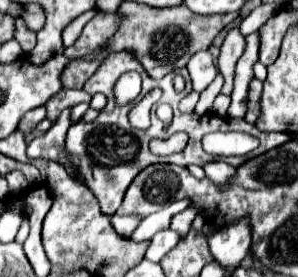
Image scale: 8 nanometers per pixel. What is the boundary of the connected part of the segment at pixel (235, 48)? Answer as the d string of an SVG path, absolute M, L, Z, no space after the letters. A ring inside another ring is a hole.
M233 27L225 37L225 41L221 45L221 55L217 59L217 67L219 67L221 75L225 77L225 83L221 89L223 95L231 95L231 91L233 91L235 65L237 65L239 57L243 55L243 49L245 49L245 37L239 33L239 27Z

